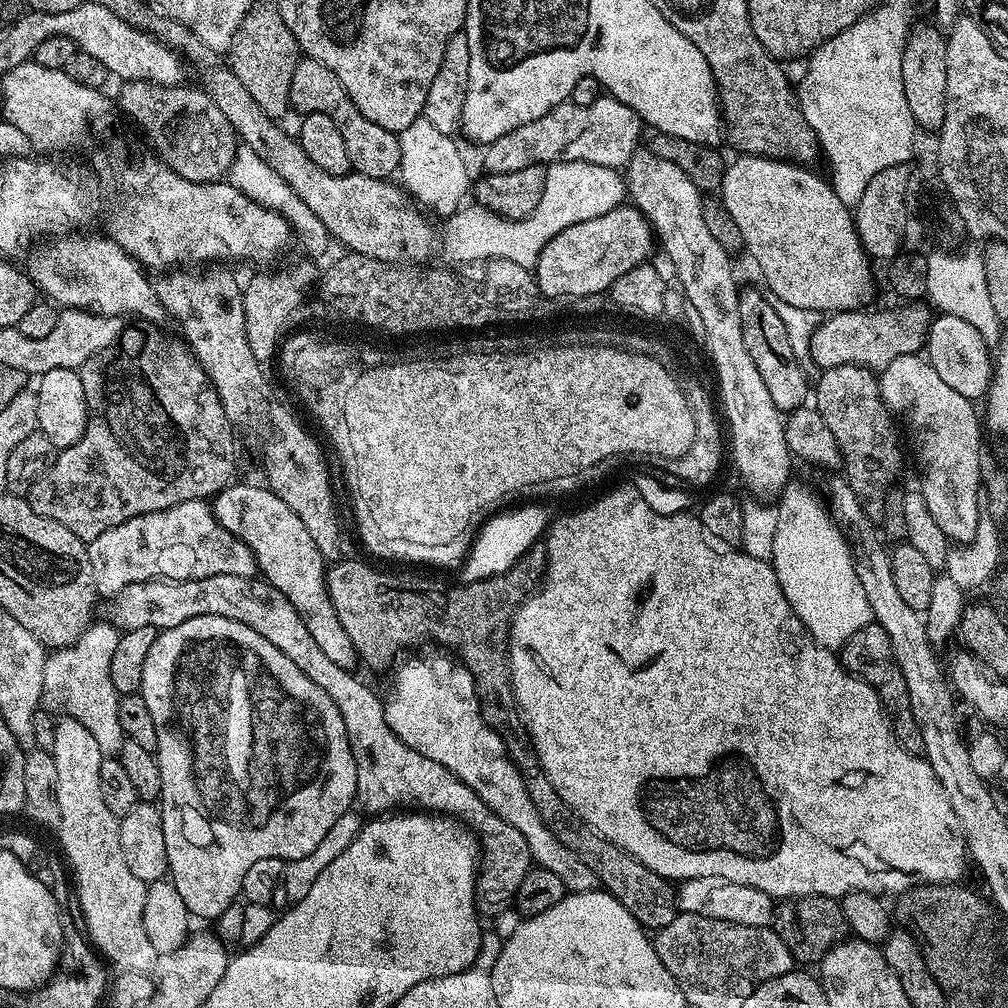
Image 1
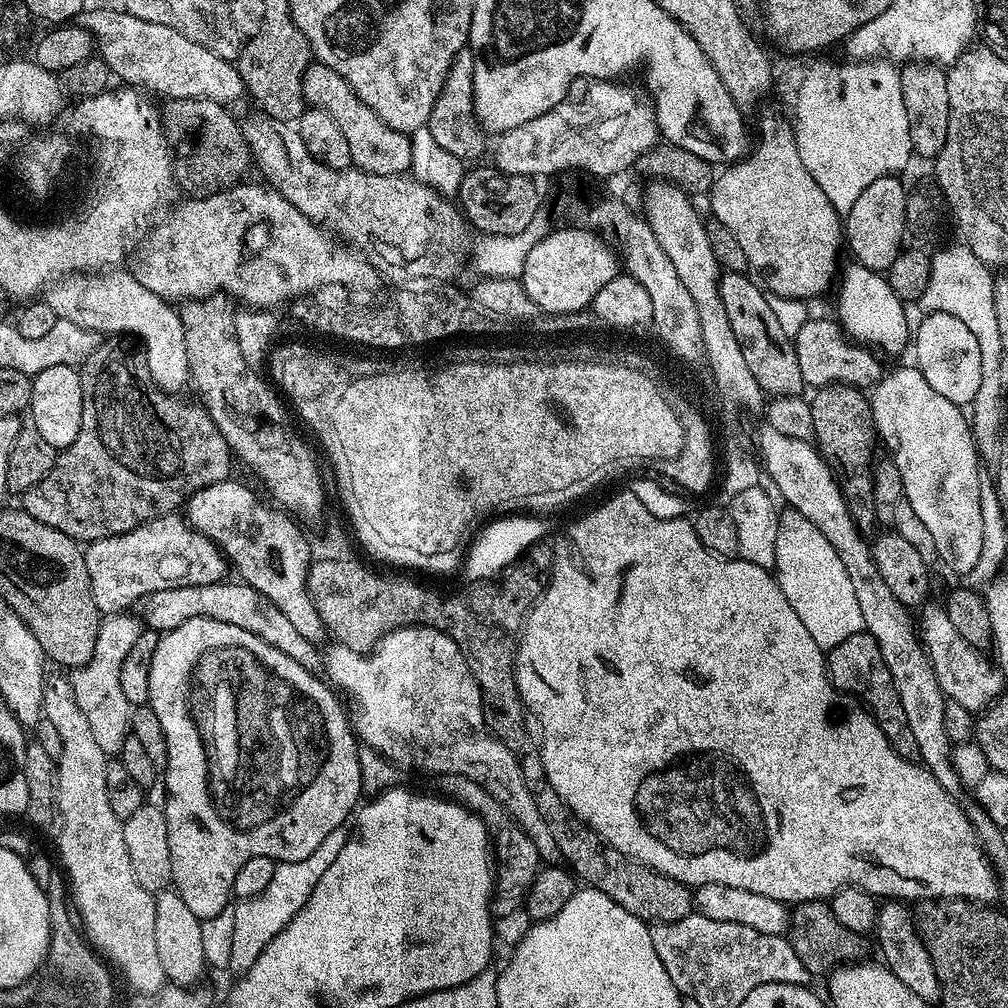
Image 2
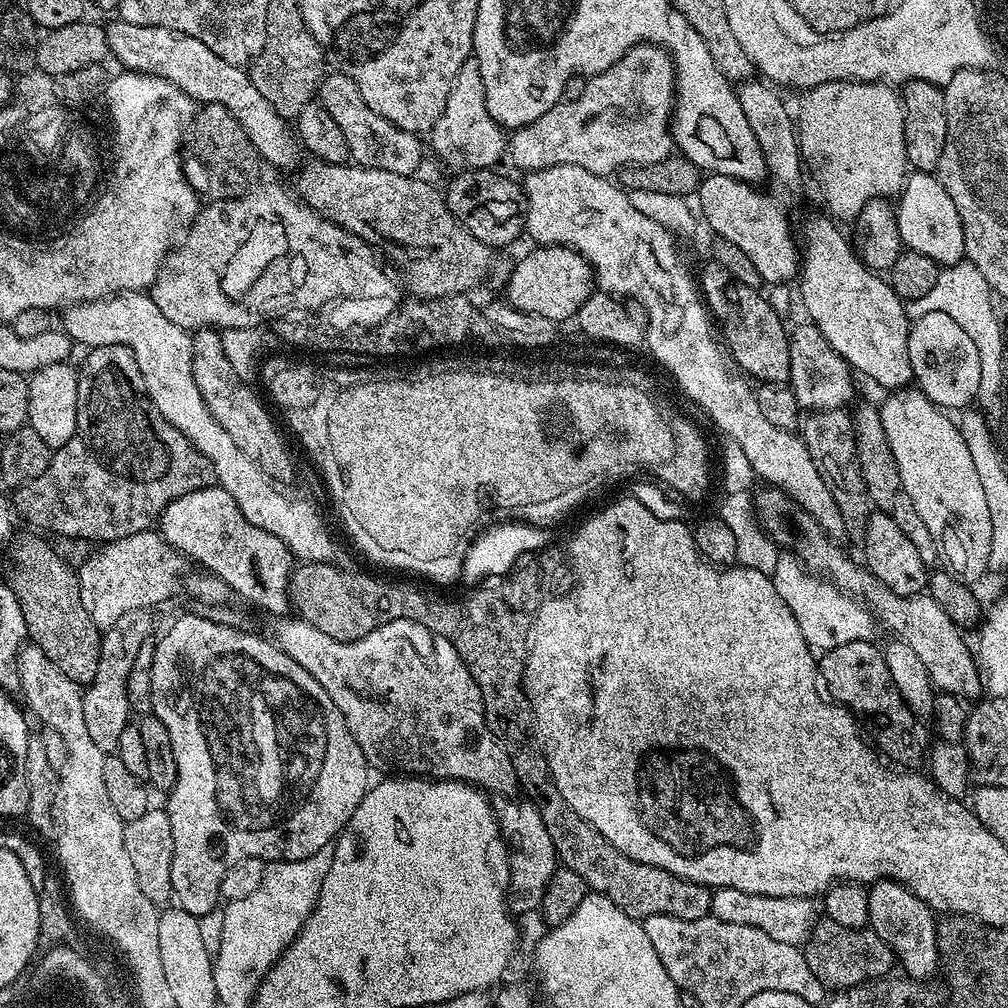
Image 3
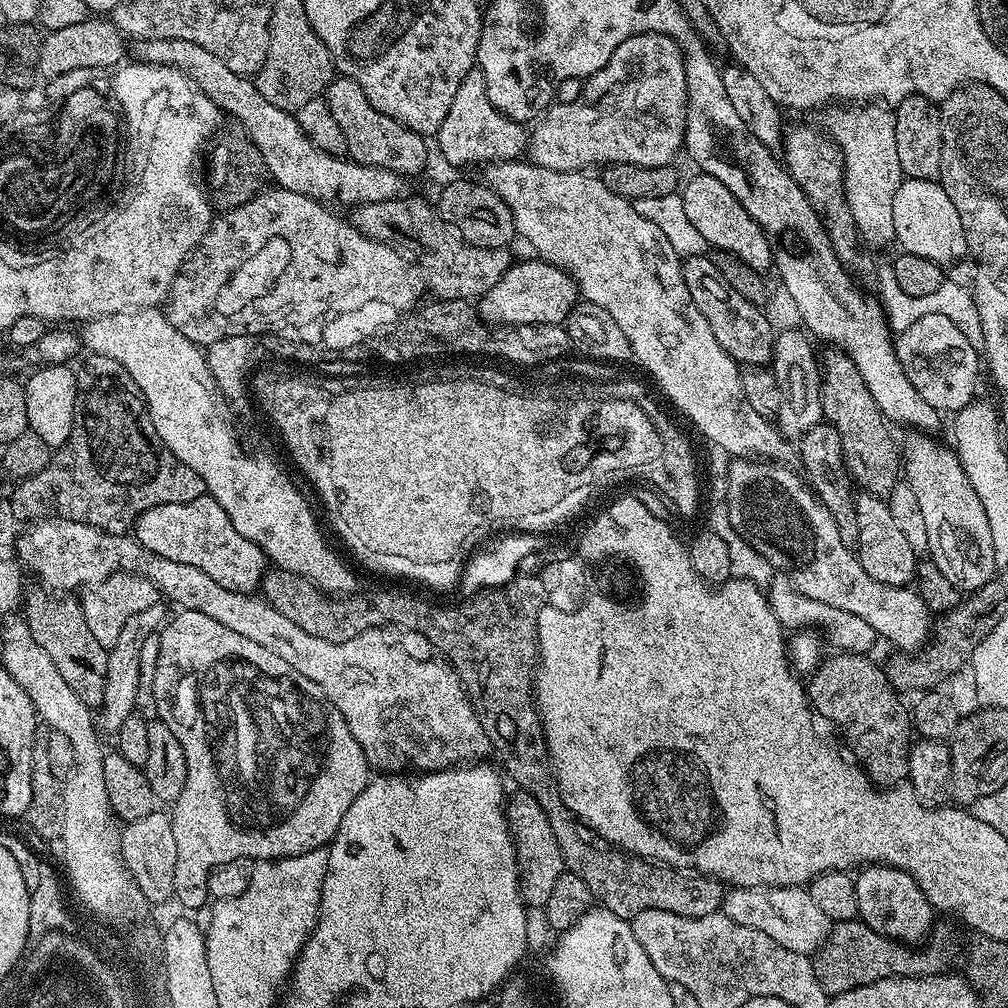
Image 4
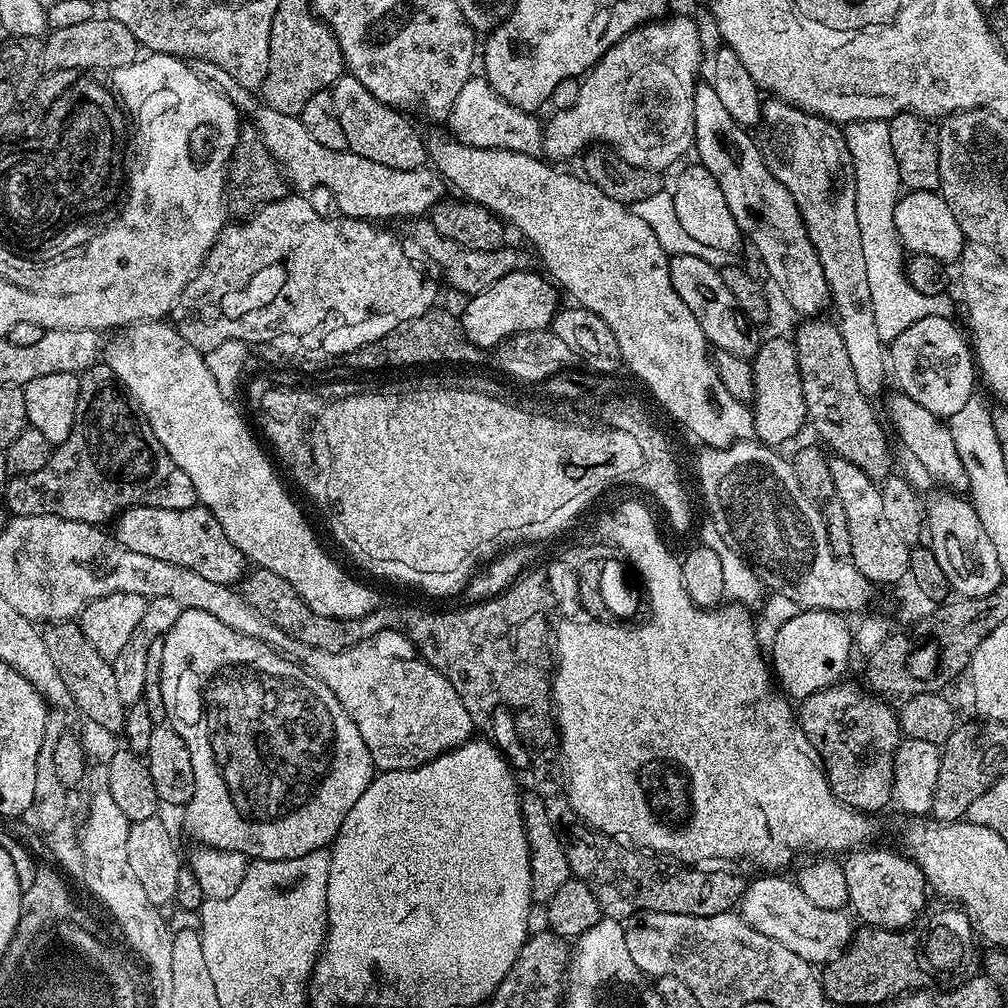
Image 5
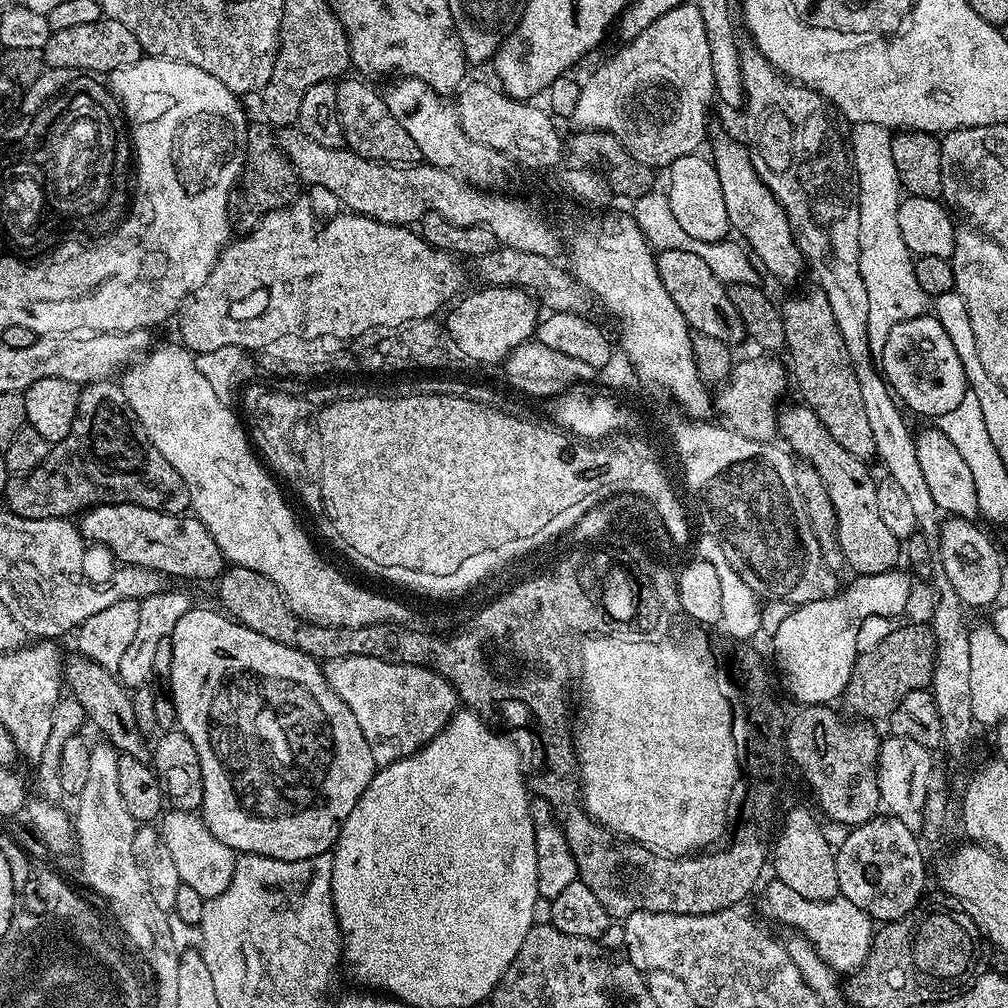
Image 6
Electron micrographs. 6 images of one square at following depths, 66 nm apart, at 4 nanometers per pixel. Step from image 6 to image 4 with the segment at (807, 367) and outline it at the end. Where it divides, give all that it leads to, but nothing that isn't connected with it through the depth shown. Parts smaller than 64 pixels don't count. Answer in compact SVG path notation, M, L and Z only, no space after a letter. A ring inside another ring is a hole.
M829 347L827 351L828 353L825 356L823 353L822 356L822 383L820 385L824 420L832 425L832 429L842 442L844 464L848 468L848 475L852 477L855 487L872 496L887 498L890 490L894 490L894 486L902 480L902 448L898 440L896 444L895 438L892 437L893 425L882 414L882 410L878 410L878 402L874 402L874 394L870 394L866 382L862 382L862 374L858 374L858 366L854 366L854 362L839 348Z

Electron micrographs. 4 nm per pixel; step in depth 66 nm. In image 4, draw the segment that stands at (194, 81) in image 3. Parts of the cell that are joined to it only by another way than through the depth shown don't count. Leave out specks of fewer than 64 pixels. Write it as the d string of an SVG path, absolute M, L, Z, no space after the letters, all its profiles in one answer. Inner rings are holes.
M154 38L137 40L134 47L137 61L177 68L212 99L221 113L228 115L229 112L234 119L240 120L239 127L254 142L254 146L258 146L258 154L262 154L268 176L276 179L273 181L279 187L310 196L313 200L337 200L340 204L348 204L347 206L393 200L405 195L405 177L390 170L365 168L351 158L331 156L326 154L326 150L318 150L318 146L314 146L314 142L306 138L293 113L278 110L278 106L266 102L266 98L258 94L255 79L234 74L234 70L230 70L221 59L194 42L178 38Z

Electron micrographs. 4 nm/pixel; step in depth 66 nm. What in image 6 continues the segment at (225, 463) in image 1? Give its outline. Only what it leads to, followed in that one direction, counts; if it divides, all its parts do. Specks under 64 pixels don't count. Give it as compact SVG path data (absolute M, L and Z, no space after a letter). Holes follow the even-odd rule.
M112 378L96 380L80 388L78 410L74 414L74 426L70 426L70 434L66 434L62 442L49 447L48 457L42 466L27 474L9 475L2 499L8 503L5 504L7 511L35 520L72 518L99 504L133 504L173 514L187 513L190 508L190 490L186 490L182 474L178 474L178 470L174 470L174 466L170 466L170 462L158 454L158 446L150 442L142 422L138 422L134 410L130 410L123 387Z

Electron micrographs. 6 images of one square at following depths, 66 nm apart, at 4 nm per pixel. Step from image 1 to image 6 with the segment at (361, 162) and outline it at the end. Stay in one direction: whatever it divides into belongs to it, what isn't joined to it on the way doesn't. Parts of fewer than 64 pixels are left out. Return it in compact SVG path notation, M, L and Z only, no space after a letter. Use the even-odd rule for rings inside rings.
M344 78L336 84L338 102L338 122L342 122L342 134L349 152L358 154L367 160L376 160L380 164L398 164L407 166L422 161L422 150L418 150L414 138L406 134L403 126L398 126L398 118L386 110L386 102L379 91L375 92L363 79Z

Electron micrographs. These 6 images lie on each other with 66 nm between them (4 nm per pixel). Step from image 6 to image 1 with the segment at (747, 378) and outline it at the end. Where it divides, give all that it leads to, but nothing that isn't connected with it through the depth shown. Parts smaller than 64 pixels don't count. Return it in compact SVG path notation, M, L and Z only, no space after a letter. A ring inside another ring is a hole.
M912 302L907 306L900 306L904 308L896 308L893 312L864 312L868 310L853 310L850 312L834 312L831 313L827 318L821 319L824 320L820 325L817 326L816 329L812 332L812 337L808 340L808 356L813 360L814 363L817 364L817 369L827 370L830 368L837 368L838 366L842 366L843 364L857 364L862 368L867 368L869 370L883 370L886 365L890 362L894 362L894 358L898 358L899 356L911 356L913 354L919 353L921 349L925 347L927 338L928 338L928 330L934 319L933 313L929 311L927 307L923 303L920 302Z

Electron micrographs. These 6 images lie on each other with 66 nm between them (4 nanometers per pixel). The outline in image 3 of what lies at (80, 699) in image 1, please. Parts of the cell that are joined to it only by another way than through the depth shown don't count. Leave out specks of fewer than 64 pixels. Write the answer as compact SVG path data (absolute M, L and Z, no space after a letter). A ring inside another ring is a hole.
M146 608L129 610L127 614L122 614L122 618L118 618L114 622L114 626L110 626L103 633L100 642L100 657L98 658L98 674L83 689L84 701L82 702L82 714L86 714L86 731L89 732L90 738L94 738L94 743L98 745L98 752L115 753L118 737L122 734L122 730L126 730L126 726L130 722L130 716L128 716L128 679L131 678L132 667L135 666L136 659L139 658L140 651L143 650L144 643L147 642L148 635L152 632L152 615L153 613Z

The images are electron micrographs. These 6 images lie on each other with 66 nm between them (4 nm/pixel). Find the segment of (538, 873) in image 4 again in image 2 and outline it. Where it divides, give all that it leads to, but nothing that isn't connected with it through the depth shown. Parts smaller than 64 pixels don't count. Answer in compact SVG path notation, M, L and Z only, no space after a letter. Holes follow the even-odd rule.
M444 775L437 779L440 789L445 795L471 808L473 812L480 816L481 820L494 830L494 856L500 859L500 869L495 869L494 876L494 899L491 903L493 917L499 918L510 914L514 910L524 908L528 899L528 891L532 883L536 881L536 876L542 871L542 861L534 842L521 828L507 826L500 828L496 832L496 826L505 819L506 813L501 804L497 802L492 794L486 792L485 788L474 782L473 779L466 778L465 775Z

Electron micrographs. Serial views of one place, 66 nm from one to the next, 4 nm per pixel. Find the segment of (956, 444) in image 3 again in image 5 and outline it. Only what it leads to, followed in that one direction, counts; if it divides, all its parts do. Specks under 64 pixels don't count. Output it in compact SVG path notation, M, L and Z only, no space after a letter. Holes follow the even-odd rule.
M948 490L937 493L926 504L926 536L945 571L949 589L957 597L970 599L990 595L1006 579L1006 573L998 566L998 554L986 534L986 526L982 526L982 518L978 518L971 499Z

